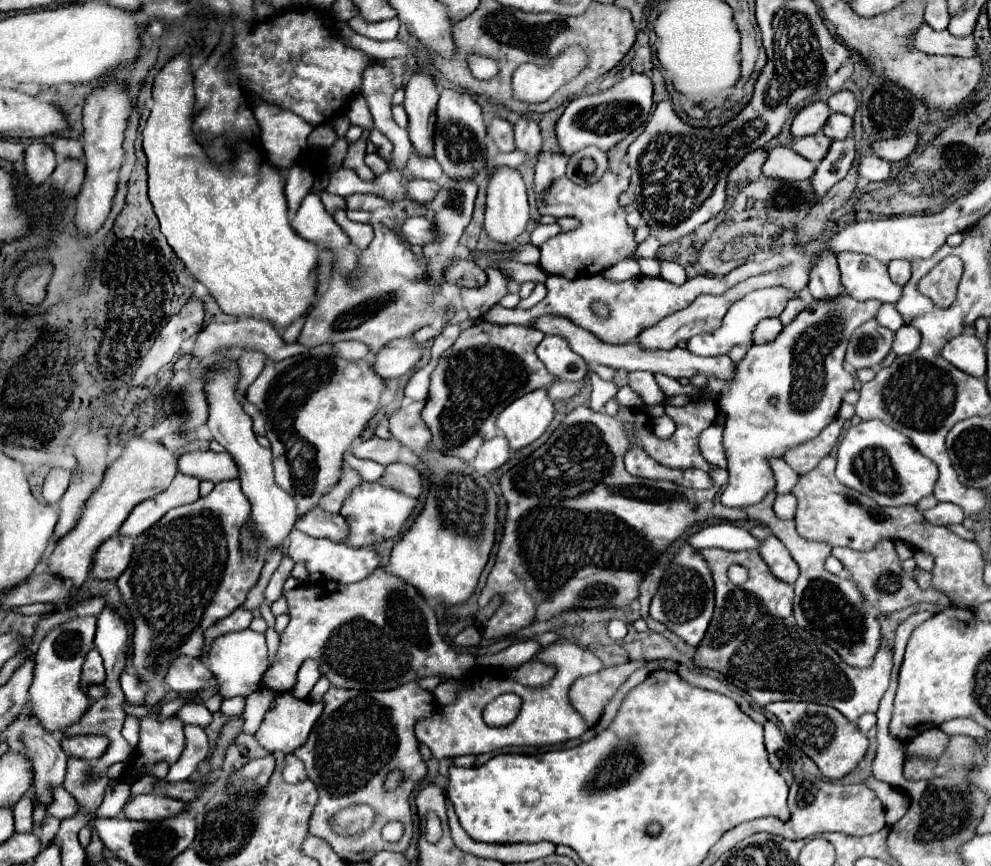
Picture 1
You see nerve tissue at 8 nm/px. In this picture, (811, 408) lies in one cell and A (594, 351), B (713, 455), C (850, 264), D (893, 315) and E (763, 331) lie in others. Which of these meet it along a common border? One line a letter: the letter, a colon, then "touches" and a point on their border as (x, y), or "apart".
A: touches (733, 374)
B: touches (724, 447)
C: touches (862, 299)
D: touches (877, 310)
E: touches (771, 340)

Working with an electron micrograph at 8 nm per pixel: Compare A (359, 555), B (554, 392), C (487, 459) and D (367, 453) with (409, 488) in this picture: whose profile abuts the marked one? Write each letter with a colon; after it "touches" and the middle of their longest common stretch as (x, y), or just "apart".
A: apart
B: apart
C: apart
D: touches (393, 462)

